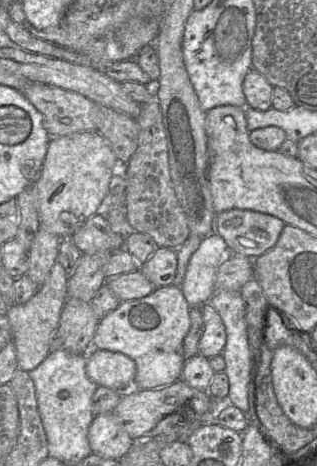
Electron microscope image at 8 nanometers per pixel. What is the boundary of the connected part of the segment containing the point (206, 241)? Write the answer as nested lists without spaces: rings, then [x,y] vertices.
[[[212,232],[204,237],[198,249],[189,259],[181,291],[190,307],[201,307],[216,292],[215,280],[218,268],[229,248],[224,239]]]

